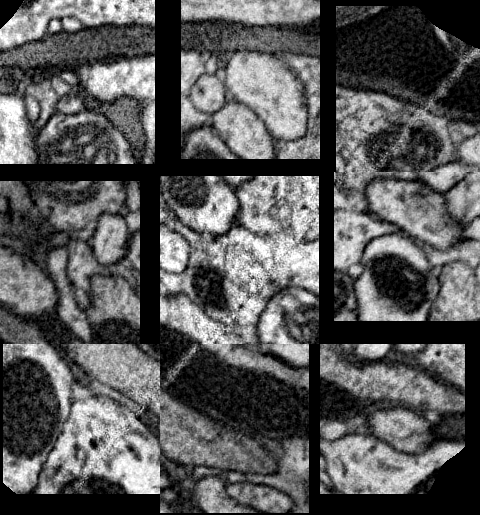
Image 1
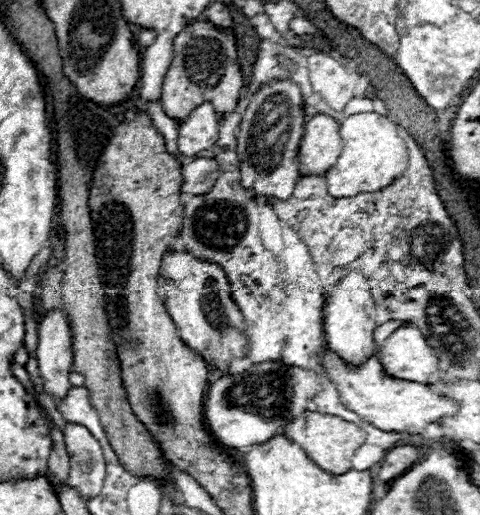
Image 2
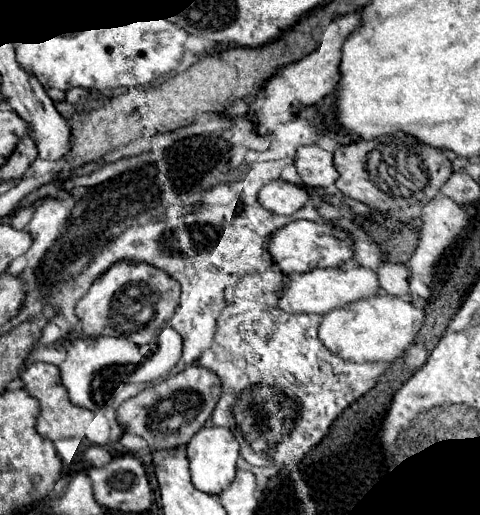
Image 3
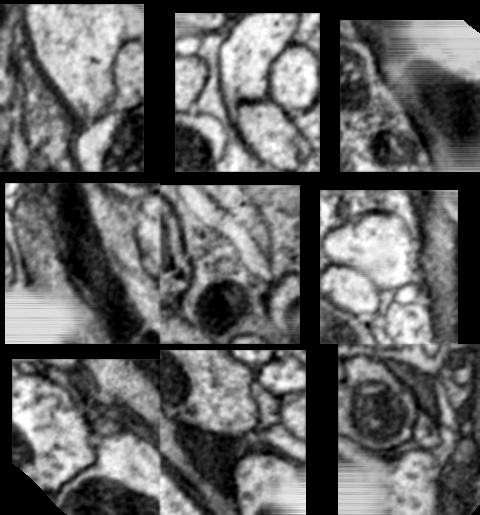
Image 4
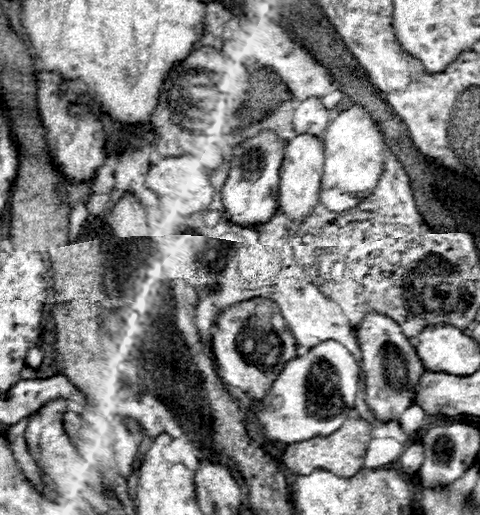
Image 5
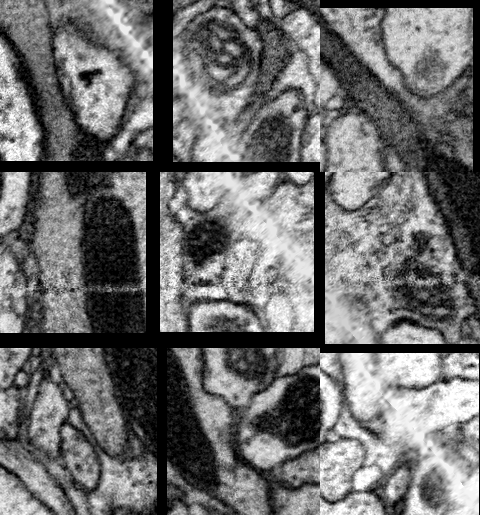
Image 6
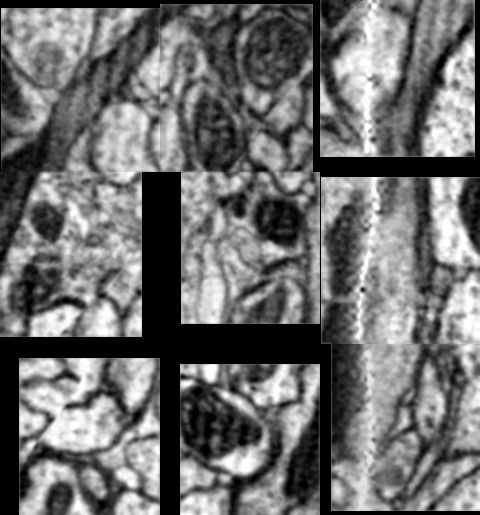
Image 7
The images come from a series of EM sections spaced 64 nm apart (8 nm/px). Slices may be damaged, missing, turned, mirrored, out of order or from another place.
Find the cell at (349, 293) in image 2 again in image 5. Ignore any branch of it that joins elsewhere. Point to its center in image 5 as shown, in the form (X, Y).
(392, 371)

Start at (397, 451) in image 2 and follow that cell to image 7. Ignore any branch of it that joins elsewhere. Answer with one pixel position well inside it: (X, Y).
(95, 483)

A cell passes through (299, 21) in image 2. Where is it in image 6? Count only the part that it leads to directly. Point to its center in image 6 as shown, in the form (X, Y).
(279, 5)

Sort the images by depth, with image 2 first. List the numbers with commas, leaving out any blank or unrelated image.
2, 4, 7, 6, 1, 5, 3

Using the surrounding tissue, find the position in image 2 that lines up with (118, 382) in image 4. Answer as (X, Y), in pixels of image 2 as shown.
(70, 283)

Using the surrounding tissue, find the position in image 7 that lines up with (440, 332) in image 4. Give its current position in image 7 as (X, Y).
(142, 42)

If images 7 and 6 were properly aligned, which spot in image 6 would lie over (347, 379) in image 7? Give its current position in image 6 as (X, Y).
(138, 393)

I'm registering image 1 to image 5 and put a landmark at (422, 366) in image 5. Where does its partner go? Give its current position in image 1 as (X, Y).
(448, 187)

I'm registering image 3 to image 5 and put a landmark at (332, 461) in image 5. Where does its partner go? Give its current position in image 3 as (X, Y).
(53, 411)

